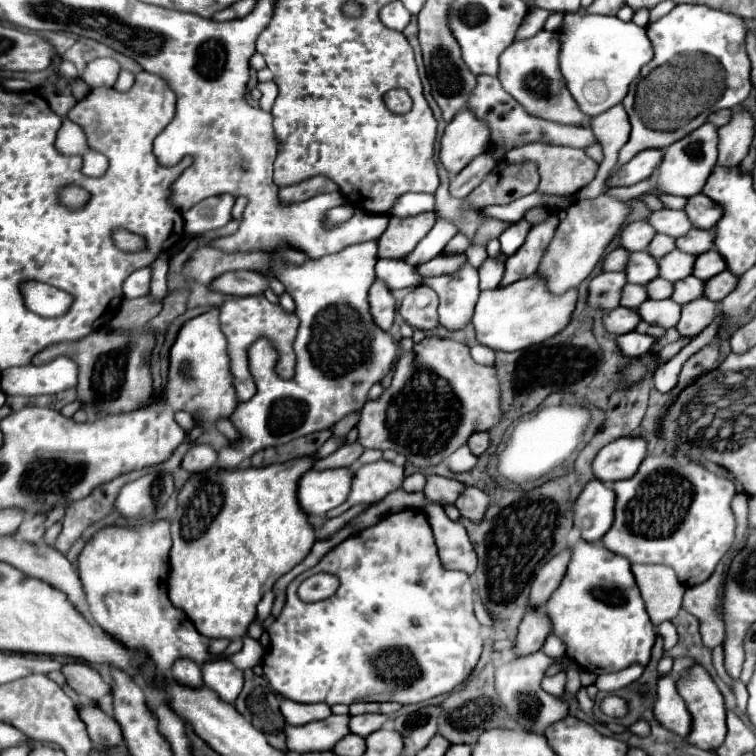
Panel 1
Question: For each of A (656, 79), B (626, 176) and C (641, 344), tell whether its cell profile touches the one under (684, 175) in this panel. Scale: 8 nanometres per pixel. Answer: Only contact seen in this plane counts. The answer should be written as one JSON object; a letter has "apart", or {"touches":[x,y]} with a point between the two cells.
{"A":{"touches":[684,136]},"B":{"touches":[661,161]},"C":"apart"}

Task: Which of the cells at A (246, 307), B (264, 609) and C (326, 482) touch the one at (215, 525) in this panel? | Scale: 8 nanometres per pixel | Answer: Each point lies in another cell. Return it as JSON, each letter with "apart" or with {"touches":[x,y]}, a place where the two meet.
{"A":"apart","B":{"touches":[258,602]},"C":{"touches":[297,494]}}

